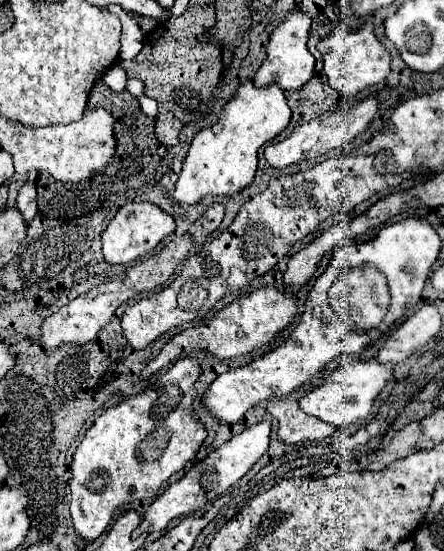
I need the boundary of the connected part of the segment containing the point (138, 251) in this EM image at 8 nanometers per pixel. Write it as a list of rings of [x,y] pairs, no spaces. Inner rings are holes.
[[[126,203],[102,233],[102,253],[108,263],[132,263],[150,253],[166,235],[174,231],[174,219],[154,203]]]

